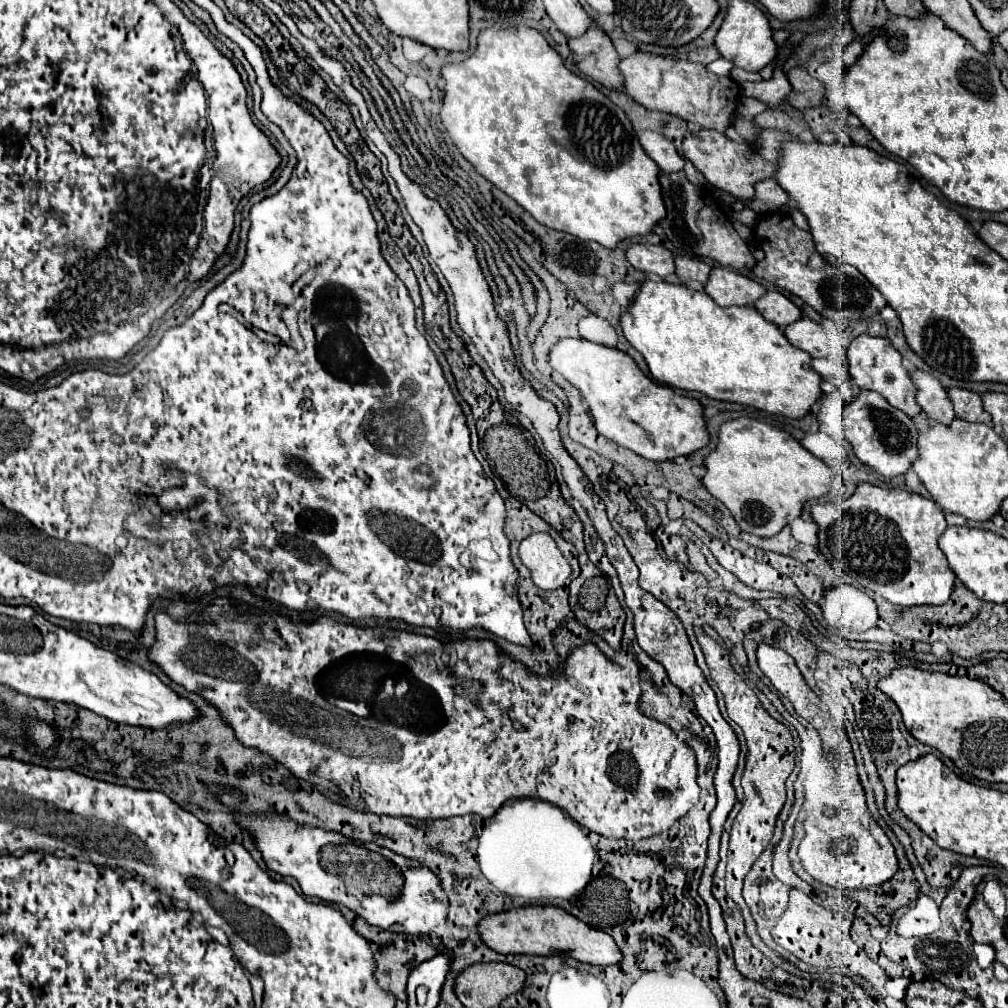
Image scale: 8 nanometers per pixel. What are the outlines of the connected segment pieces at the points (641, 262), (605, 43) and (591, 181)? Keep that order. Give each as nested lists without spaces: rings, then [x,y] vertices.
[[[632,244],[626,252],[626,258],[640,272],[654,274],[660,278],[674,274],[674,254],[664,246]]]
[[[592,26],[584,36],[568,38],[568,44],[574,56],[574,64],[580,72],[600,82],[608,90],[622,90],[624,82],[622,72],[618,70],[620,56],[604,30]]]
[[[492,26],[488,30],[482,30],[478,36],[476,52],[464,62],[444,66],[442,76],[446,80],[446,88],[444,88],[446,94],[444,94],[440,118],[442,118],[442,124],[446,126],[446,130],[450,132],[456,148],[462,152],[462,156],[466,160],[470,160],[474,164],[478,174],[482,174],[496,188],[500,188],[512,200],[516,200],[540,224],[554,228],[554,230],[560,230],[560,232],[566,232],[566,234],[572,234],[572,236],[582,238],[582,240],[594,240],[606,248],[616,248],[616,244],[626,240],[626,238],[650,234],[652,228],[666,216],[666,206],[662,202],[662,186],[658,180],[660,168],[640,146],[638,136],[632,130],[632,124],[626,118],[626,114],[616,104],[612,104],[600,90],[596,90],[590,82],[586,82],[580,76],[576,76],[574,72],[570,72],[564,66],[560,54],[544,40],[544,36],[538,30],[532,30],[528,26],[512,26],[512,28]]]

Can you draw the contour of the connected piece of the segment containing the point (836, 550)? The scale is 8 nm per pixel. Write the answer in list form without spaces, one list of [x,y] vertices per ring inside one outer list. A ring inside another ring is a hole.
[[[860,484],[856,492],[842,502],[824,502],[812,506],[812,518],[816,522],[834,522],[828,528],[828,546],[832,556],[844,560],[844,572],[850,580],[858,582],[862,588],[884,596],[896,606],[916,606],[916,604],[946,604],[956,574],[950,570],[946,556],[938,546],[938,538],[946,530],[946,520],[942,508],[920,494],[898,490],[898,488],[878,488],[874,484]]]

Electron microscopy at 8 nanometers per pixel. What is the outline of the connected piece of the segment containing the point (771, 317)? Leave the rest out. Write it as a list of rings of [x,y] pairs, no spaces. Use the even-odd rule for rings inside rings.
[[[768,292],[766,296],[762,296],[754,308],[772,324],[776,324],[778,328],[786,328],[790,326],[792,322],[800,320],[802,318],[802,312],[800,308],[788,300],[784,294],[780,292]]]

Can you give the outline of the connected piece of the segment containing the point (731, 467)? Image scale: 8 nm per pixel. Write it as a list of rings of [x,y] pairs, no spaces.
[[[736,418],[722,424],[718,446],[706,458],[706,468],[708,472],[702,478],[702,484],[708,488],[708,492],[734,514],[744,532],[764,538],[778,534],[786,524],[798,518],[806,502],[826,496],[832,488],[834,478],[834,472],[820,458],[806,454],[804,446],[792,434],[754,418]]]

